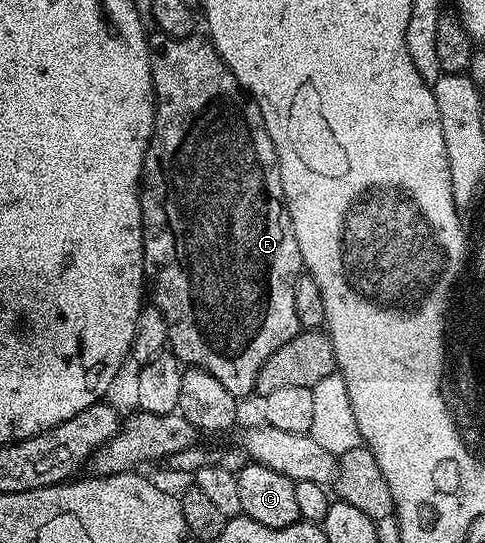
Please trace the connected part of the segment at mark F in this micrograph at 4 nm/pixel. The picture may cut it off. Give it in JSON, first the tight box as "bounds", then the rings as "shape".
{"bounds":[139,32,303,400],"shape":[[[155,32],[147,39],[151,87],[155,90],[155,130],[151,134],[151,143],[147,146],[147,155],[143,161],[139,191],[139,207],[143,213],[143,277],[150,301],[161,312],[161,316],[165,316],[170,353],[188,367],[209,372],[209,376],[217,376],[217,381],[224,386],[225,392],[232,394],[236,400],[243,400],[246,394],[255,394],[257,376],[265,360],[269,360],[269,356],[273,356],[273,352],[277,352],[281,344],[293,340],[300,333],[297,308],[293,308],[293,288],[303,270],[303,261],[297,240],[291,231],[287,203],[283,201],[279,158],[275,154],[273,140],[269,140],[261,108],[240,86],[237,76],[233,76],[210,41],[206,37],[199,37],[171,38],[167,34]]]}

